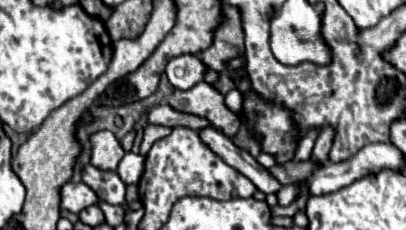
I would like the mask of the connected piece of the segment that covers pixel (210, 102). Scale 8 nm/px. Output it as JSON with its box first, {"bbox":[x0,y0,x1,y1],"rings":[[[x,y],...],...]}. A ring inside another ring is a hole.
{"bbox":[167,82,239,138],"rings":[[[199,82],[189,90],[173,88],[167,102],[175,110],[207,118],[213,128],[221,130],[229,138],[233,138],[239,130],[239,116],[223,104],[223,94],[219,94],[211,84]],[[181,102],[187,102],[187,106],[181,108]]]}

